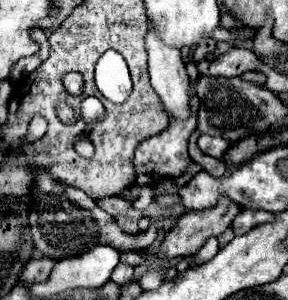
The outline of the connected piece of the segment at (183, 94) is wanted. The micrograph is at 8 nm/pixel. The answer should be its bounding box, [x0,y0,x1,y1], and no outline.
[146,31,190,119]

